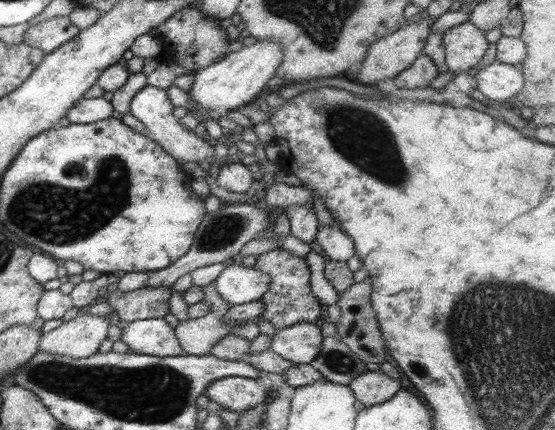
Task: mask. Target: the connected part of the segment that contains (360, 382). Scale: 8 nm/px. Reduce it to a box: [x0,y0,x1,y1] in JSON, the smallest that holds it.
[347,371,400,406]

